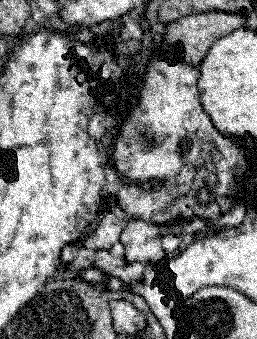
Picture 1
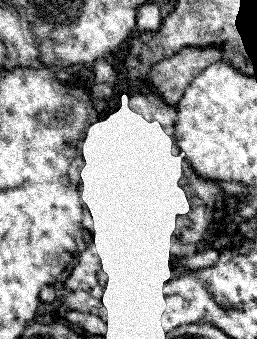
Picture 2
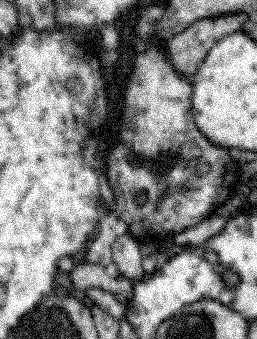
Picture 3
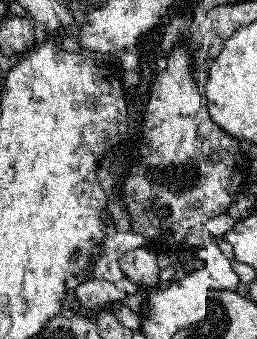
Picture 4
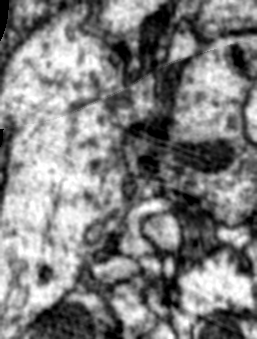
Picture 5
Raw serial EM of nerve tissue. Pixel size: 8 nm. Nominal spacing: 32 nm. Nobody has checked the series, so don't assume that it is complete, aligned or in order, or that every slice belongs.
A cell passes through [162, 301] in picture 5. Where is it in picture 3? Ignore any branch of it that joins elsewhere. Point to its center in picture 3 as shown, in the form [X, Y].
[109, 303]

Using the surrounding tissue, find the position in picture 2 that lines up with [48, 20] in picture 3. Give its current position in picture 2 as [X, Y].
[35, 53]

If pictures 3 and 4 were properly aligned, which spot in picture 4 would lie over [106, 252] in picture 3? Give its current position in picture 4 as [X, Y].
[113, 268]

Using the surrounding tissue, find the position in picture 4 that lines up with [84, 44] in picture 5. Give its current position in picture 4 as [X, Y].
[72, 63]

